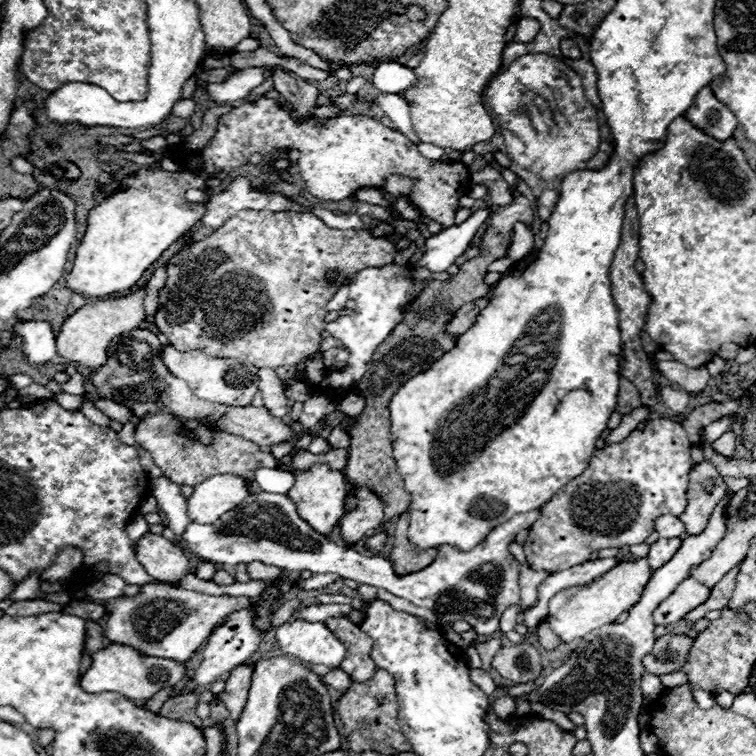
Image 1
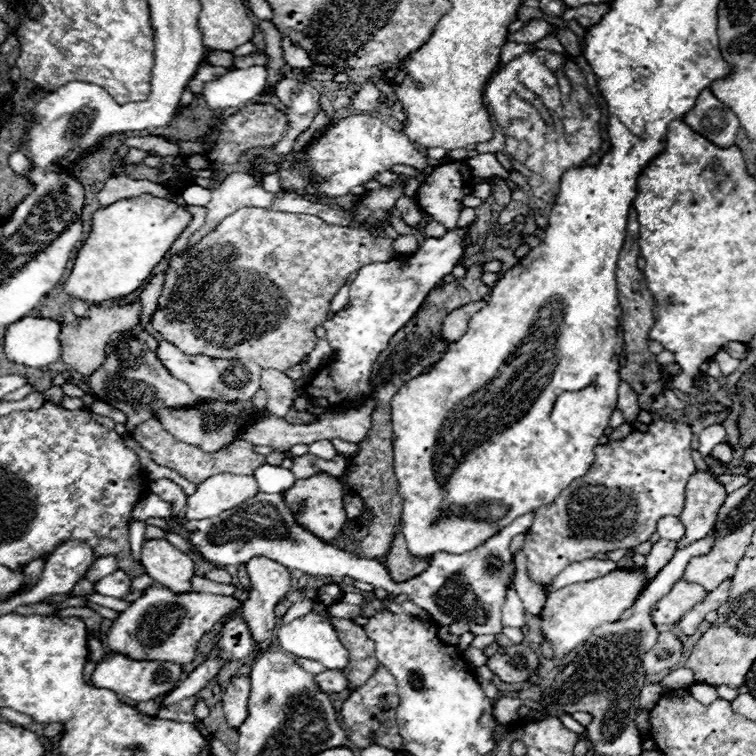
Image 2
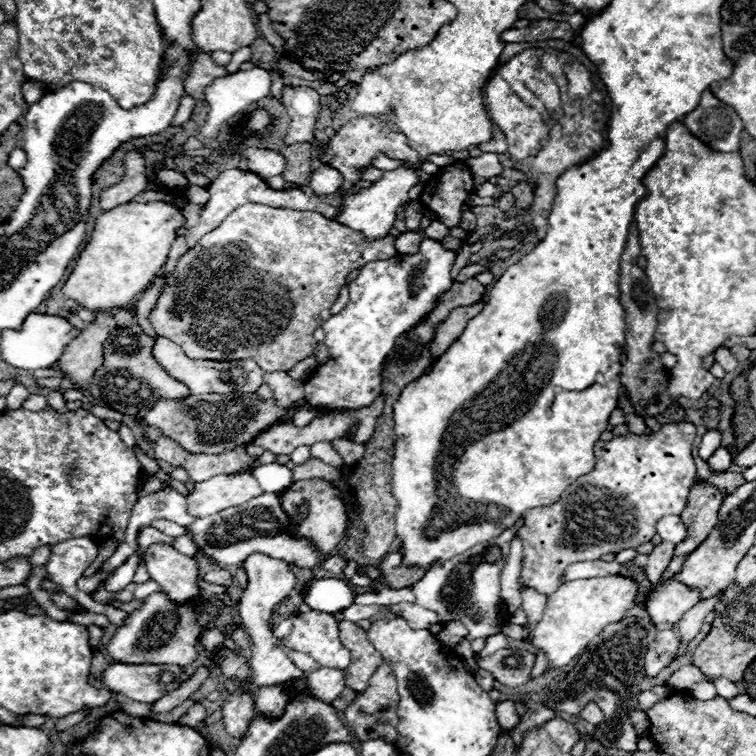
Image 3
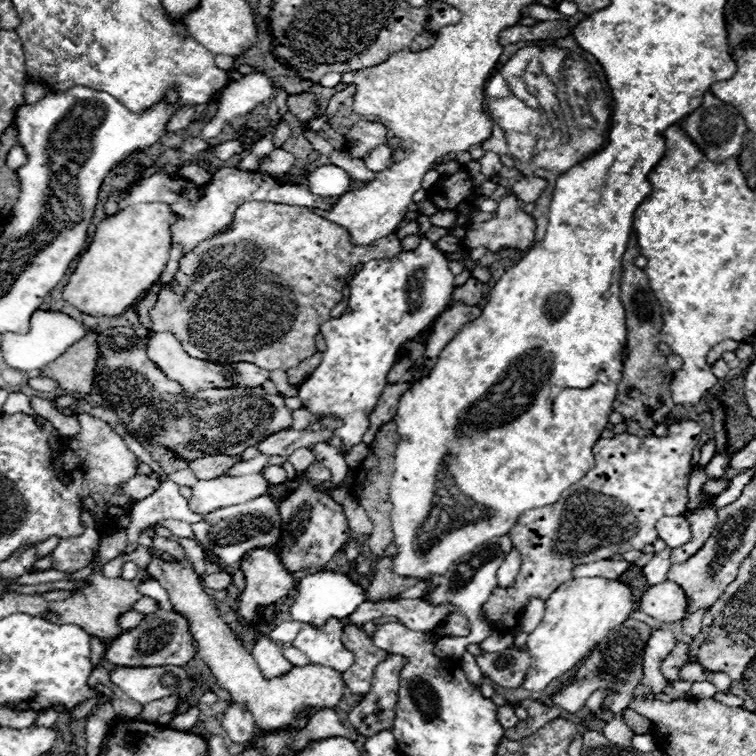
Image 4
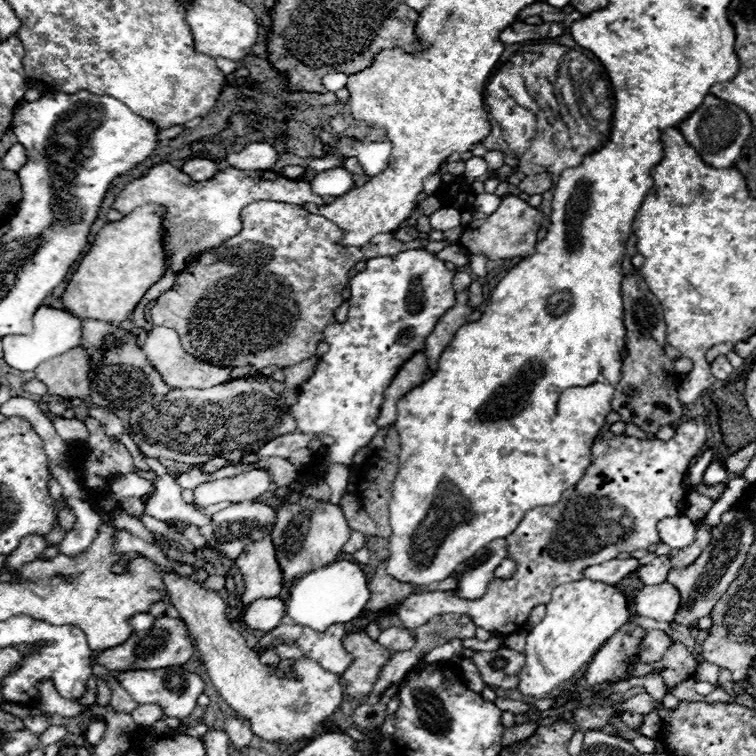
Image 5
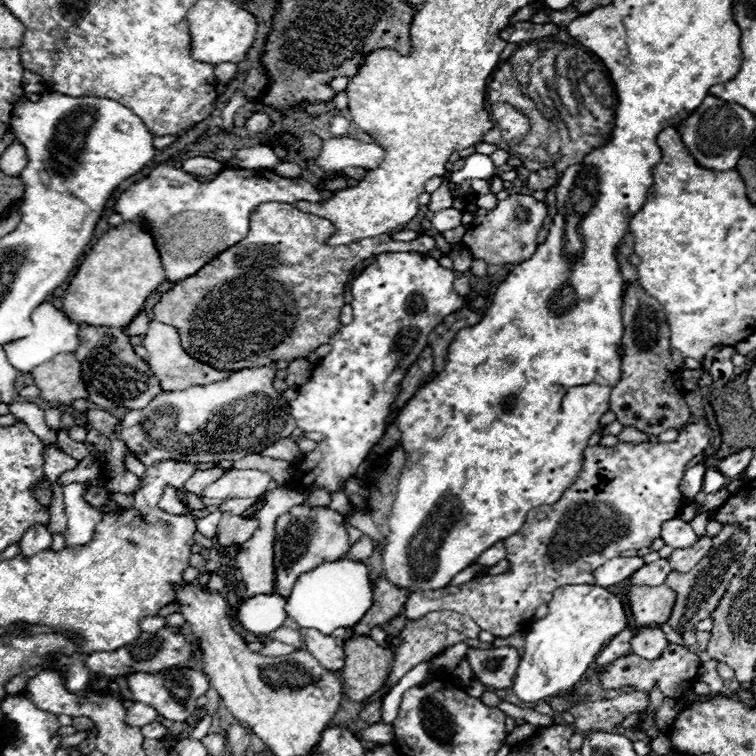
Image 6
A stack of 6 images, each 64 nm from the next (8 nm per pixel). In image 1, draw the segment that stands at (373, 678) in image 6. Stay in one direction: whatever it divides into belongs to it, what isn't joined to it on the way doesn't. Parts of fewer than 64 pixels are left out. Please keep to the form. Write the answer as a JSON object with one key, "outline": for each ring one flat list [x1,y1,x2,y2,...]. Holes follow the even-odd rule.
{"outline":[[328,618,326,626,336,634,336,638,348,650,348,658,342,662,340,670,344,670,352,682,370,680,378,668,370,658,372,640,368,638,368,634,364,634,348,618]]}

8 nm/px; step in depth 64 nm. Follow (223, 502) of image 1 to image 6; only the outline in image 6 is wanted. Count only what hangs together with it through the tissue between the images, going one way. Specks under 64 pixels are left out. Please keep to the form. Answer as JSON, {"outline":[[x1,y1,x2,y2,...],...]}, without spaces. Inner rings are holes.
{"outline":[[228,470,222,478,206,486,206,498,258,498,266,494,270,476,262,470]]}

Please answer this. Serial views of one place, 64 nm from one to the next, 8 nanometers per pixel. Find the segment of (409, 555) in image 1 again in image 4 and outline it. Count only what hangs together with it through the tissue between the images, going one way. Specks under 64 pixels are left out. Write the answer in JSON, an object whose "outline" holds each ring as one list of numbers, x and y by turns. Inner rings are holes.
{"outline":[[382,558,374,566,372,582,366,588,368,602,386,602,392,596,396,596,396,594,412,588,418,582,416,578,400,578,400,576,392,574,390,572,390,564,392,564,392,558]]}

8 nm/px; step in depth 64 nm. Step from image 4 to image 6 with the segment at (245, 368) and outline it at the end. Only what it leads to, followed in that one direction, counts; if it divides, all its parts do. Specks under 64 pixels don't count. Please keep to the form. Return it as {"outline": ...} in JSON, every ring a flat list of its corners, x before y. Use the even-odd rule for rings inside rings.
{"outline":[[150,320,150,328,144,336,144,348,148,352,148,364,152,366,152,372,156,374,156,378,160,380,160,386,164,392,174,392,174,390,186,390,190,386,206,386,218,380,224,380,226,376,230,376,228,372,220,372,208,364,202,364,198,360,194,360,192,356,188,356,182,346,180,346,180,338,174,326]]}

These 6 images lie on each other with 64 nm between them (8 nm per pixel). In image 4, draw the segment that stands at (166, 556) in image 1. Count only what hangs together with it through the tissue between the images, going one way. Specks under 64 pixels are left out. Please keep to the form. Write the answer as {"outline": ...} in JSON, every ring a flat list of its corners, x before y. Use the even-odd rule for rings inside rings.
{"outline":[[152,558,148,564,148,572,166,588,174,610,184,614,184,618,188,618,190,634,194,636,194,642,198,646,198,656,212,670,216,684,224,692,228,692,230,700,236,704,244,704,248,708,248,712,254,716,256,732,268,734,286,728,304,730,308,724,308,714,312,716,322,708,334,708,342,700,344,692,342,674,336,674,336,670,328,670,326,666,316,666,316,664,292,666,286,674,266,680,252,654,244,648,242,640,220,618,216,600,204,592,202,580,194,572,188,560,166,564,158,558],[304,710,308,710,306,716,302,716]]}

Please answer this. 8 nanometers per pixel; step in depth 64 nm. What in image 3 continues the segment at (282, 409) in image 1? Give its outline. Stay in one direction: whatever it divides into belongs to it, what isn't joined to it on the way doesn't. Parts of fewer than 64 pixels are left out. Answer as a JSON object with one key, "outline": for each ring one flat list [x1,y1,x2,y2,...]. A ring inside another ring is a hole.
{"outline":[[268,372,264,380,270,384,276,400,284,406,290,408,292,402,302,400,302,382,292,380,286,372]]}

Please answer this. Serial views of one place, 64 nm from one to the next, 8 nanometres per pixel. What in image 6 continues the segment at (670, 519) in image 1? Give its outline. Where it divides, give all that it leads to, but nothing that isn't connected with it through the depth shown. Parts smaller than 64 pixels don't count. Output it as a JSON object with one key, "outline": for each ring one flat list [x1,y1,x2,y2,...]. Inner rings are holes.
{"outline":[[672,518,672,520,664,522,662,532,660,532,660,538,662,538,668,546,672,546,674,550,676,550,676,548,690,548,690,546,694,546,696,540,698,540,698,536,694,534,692,526,686,524,686,522,682,522,682,520,678,520,678,518]]}

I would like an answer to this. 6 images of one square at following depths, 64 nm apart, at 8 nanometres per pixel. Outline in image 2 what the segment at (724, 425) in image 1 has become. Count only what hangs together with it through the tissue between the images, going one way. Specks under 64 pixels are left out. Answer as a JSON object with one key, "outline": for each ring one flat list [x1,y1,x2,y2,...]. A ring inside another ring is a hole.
{"outline":[[708,426,708,428,704,428,700,432,700,448,698,448,698,452,702,456,708,456,712,452,712,448,716,444,720,444,720,442,724,442,724,428,722,426]]}

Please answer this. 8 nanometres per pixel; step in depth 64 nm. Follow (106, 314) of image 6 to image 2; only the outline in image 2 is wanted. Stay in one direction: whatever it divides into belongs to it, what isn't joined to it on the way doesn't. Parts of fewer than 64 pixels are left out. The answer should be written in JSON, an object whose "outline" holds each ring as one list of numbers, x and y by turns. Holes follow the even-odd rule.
{"outline":[[150,194,120,200,96,210,92,216,92,230,84,246,78,250,70,278,64,282,64,292,86,304,126,298,150,280,152,270,166,256,172,242,184,232,190,220,192,216,184,206]]}

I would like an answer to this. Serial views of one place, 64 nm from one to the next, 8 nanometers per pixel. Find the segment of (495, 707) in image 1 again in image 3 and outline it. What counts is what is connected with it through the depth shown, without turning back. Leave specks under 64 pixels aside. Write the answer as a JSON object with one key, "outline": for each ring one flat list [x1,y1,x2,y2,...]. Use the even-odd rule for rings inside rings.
{"outline":[[504,700,504,702,496,704,496,718,498,718,502,730,510,730,520,722,520,716,516,714,512,700]]}

